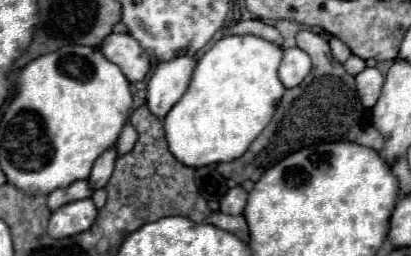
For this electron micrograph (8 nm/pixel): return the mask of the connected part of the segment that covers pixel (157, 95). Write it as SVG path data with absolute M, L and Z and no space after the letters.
M178 55L158 65L146 91L146 105L150 105L150 111L154 115L164 117L172 109L172 105L184 95L190 85L194 67L196 57L190 55Z

